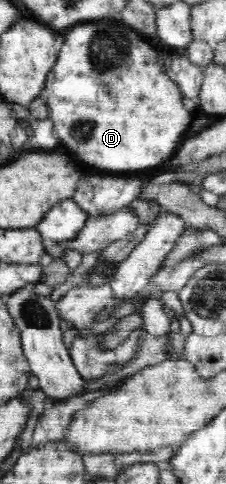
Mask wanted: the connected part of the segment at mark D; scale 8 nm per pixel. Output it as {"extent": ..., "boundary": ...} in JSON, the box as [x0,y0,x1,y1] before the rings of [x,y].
{"extent":[42,17,194,171],"boundary":[[[104,17],[66,29],[57,57],[59,59],[47,74],[42,96],[45,97],[48,118],[53,121],[54,133],[59,137],[63,150],[73,151],[71,154],[93,171],[141,171],[155,167],[161,161],[163,166],[168,163],[165,159],[173,155],[183,137],[187,138],[194,115],[185,109],[179,87],[165,75],[164,64],[159,62],[153,40],[143,38],[117,17]]]}

